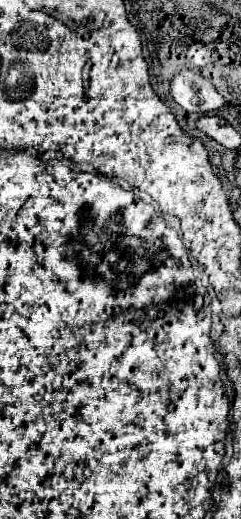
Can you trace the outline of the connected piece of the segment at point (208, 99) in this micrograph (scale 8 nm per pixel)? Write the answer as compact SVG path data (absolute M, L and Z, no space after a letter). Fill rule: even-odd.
M180 72L170 82L170 94L186 112L210 114L224 106L224 98L210 80L194 72Z

